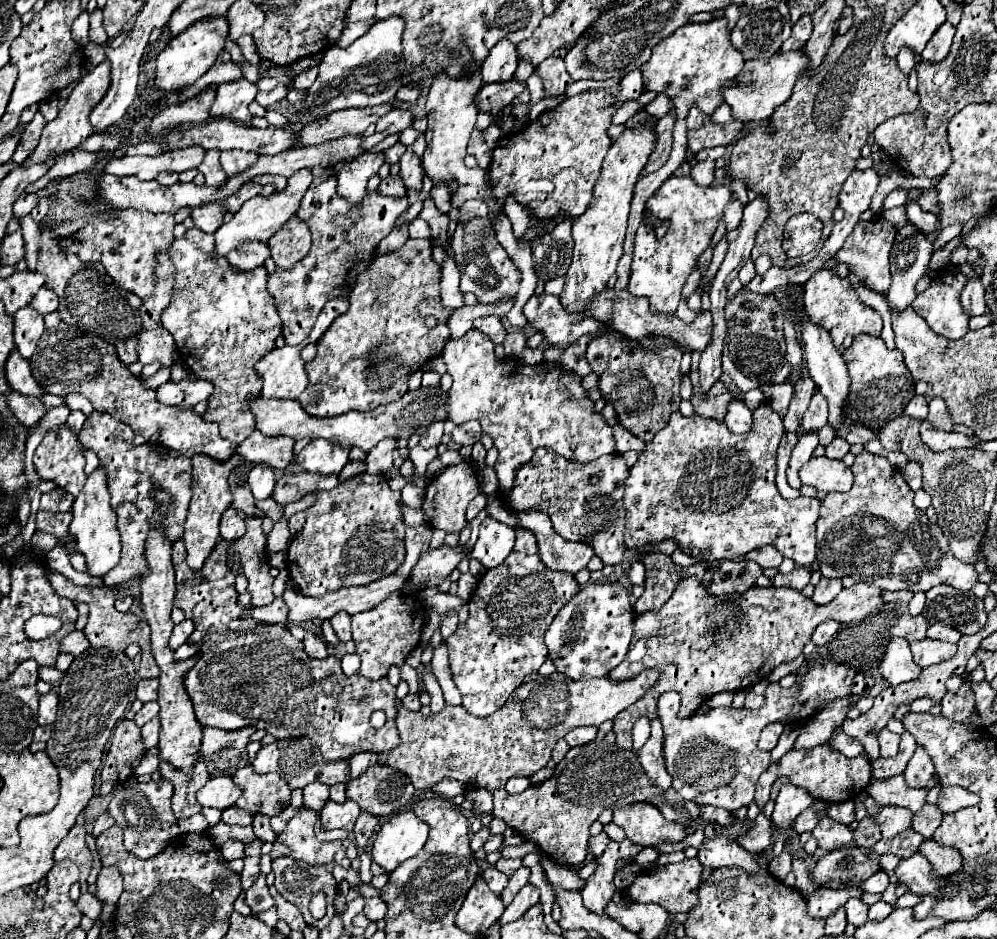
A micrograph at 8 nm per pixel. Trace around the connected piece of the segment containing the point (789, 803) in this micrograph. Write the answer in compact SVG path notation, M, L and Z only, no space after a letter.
M788 783L780 789L780 795L776 799L776 807L772 813L772 821L776 823L778 829L788 831L788 837L794 839L798 837L798 833L794 831L794 819L810 807L810 803L814 803L814 797L810 797L810 793L806 793L804 789L798 789L796 785Z

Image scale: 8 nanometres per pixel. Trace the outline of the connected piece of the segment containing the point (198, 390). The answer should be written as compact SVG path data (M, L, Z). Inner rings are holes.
M184 379L184 381L168 381L156 389L156 399L162 405L192 409L196 403L206 401L214 391L214 385L206 379Z

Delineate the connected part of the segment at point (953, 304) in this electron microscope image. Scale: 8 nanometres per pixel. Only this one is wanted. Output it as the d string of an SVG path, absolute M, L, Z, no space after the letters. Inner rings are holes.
M944 267L934 273L930 287L924 293L920 293L911 305L920 317L924 317L928 321L930 329L934 329L936 333L940 333L948 339L960 339L964 333L968 333L970 315L962 309L962 303L960 303L960 293L962 293L966 281L968 279L956 267ZM948 303L950 303L950 307L948 307Z

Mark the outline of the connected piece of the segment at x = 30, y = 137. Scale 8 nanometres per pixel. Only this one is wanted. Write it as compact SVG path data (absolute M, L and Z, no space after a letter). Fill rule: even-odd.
M38 111L38 113L34 115L32 123L28 123L28 127L24 129L22 139L20 139L20 145L18 145L18 149L14 151L14 155L12 155L12 159L14 159L18 165L24 163L24 161L32 155L32 151L36 149L44 125L46 125L46 119L44 119L44 115Z

